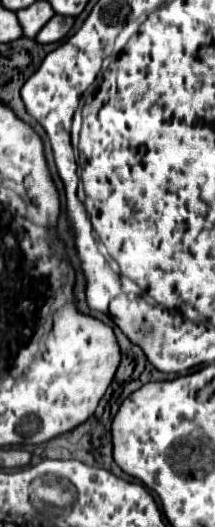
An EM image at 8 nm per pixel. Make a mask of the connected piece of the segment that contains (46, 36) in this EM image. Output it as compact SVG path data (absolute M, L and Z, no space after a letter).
M54 16L54 18L50 18L50 22L38 32L36 42L40 42L40 44L58 42L58 40L62 40L62 38L70 32L72 24L74 24L74 18L70 18L70 16Z

